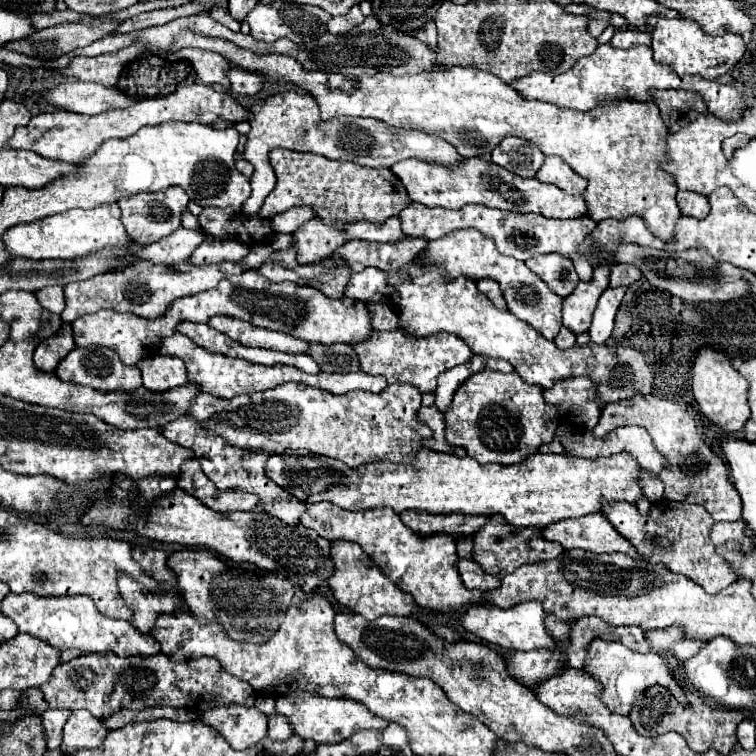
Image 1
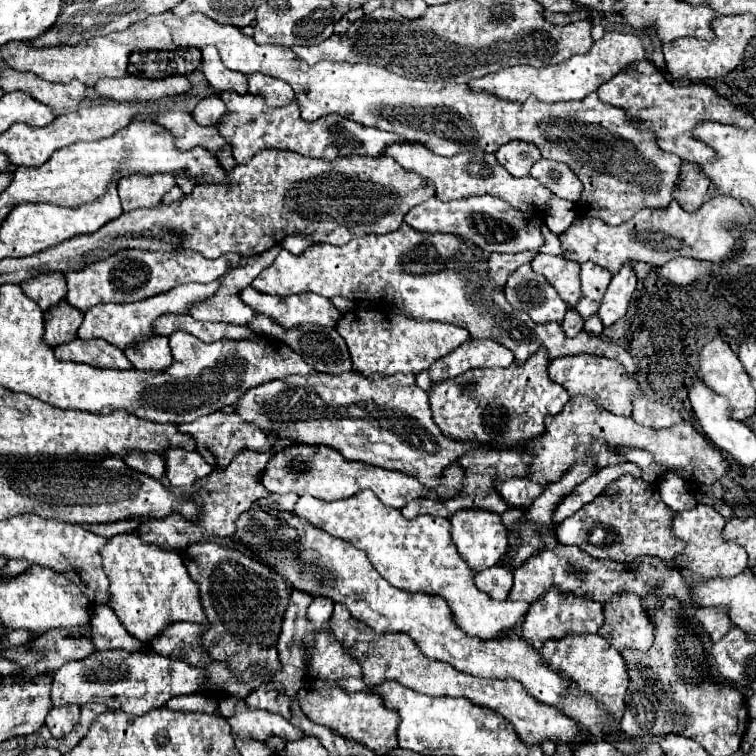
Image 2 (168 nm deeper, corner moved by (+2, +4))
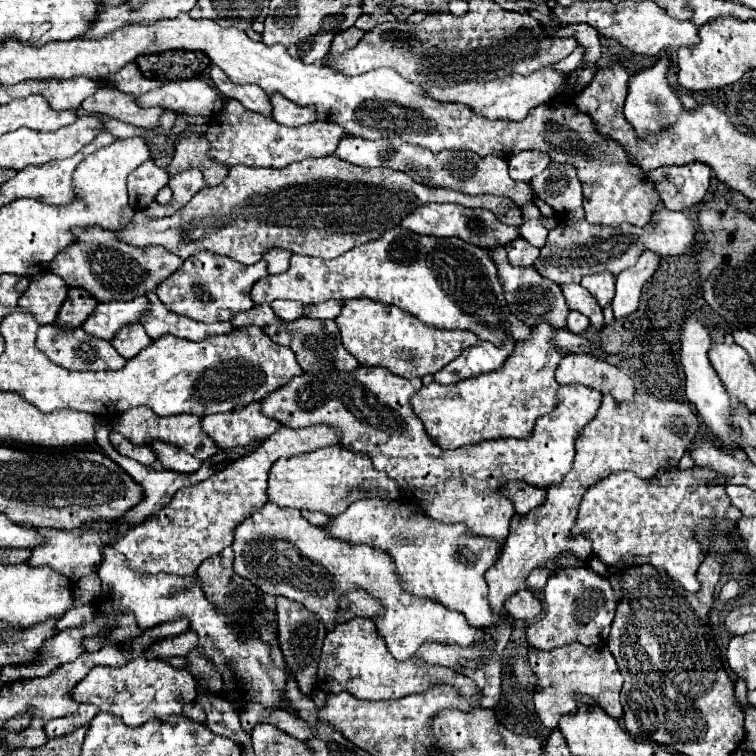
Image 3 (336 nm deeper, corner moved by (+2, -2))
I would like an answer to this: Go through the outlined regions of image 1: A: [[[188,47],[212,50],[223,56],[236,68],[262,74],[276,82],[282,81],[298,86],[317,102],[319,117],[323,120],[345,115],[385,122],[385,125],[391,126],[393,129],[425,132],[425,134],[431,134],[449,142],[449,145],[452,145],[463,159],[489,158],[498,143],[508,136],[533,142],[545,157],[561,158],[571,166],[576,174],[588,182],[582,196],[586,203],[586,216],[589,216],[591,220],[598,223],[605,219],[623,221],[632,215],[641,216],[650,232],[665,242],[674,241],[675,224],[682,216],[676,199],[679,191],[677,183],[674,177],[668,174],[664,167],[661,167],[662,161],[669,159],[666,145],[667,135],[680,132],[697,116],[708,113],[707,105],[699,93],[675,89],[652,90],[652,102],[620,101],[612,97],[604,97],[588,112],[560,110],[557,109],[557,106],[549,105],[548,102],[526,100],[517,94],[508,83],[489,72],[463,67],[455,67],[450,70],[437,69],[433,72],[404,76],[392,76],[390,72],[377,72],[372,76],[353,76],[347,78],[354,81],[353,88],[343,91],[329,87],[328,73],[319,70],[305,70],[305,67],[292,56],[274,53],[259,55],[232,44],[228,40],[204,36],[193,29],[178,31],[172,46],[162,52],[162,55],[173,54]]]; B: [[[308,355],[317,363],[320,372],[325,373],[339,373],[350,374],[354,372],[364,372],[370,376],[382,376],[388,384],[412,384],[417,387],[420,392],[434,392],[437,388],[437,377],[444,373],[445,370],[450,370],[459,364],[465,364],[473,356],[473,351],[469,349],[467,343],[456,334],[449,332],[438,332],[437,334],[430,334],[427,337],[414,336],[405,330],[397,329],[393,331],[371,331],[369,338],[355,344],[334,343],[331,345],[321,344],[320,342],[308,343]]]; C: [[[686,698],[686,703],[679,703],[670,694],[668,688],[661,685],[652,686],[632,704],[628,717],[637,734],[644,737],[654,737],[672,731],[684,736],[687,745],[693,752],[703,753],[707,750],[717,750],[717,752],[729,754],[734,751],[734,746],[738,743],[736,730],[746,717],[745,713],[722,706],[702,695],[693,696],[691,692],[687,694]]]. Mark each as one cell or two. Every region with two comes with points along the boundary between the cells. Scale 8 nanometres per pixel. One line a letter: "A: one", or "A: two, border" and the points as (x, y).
A: two, border (652, 100), (658, 108), (662, 121), (670, 132)
B: two, border (352, 345), (351, 348), (356, 354), (360, 370)
C: one

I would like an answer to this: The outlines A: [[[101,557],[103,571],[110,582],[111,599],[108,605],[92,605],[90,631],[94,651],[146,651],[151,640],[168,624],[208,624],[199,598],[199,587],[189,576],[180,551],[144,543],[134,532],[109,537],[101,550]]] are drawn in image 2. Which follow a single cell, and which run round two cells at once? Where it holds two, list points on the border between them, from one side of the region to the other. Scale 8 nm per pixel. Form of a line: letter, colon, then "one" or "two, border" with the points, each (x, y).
A: two, border (108, 604), (120, 619), (122, 626), (147, 645)

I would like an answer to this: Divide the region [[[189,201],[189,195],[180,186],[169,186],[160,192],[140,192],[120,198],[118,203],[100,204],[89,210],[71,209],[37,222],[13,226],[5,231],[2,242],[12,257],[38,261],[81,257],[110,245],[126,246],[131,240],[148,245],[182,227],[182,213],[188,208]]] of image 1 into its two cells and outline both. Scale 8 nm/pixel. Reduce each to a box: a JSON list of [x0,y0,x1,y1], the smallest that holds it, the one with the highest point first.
[[120,186,189,244],[2,203,131,261]]

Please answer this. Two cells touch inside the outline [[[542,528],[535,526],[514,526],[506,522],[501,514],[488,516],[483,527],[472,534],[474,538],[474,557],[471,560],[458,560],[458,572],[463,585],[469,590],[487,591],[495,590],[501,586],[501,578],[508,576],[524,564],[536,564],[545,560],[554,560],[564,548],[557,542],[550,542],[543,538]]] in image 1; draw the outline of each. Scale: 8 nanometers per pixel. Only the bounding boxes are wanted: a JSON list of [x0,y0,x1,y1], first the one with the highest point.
[[472,514,564,579],[458,559,501,594]]

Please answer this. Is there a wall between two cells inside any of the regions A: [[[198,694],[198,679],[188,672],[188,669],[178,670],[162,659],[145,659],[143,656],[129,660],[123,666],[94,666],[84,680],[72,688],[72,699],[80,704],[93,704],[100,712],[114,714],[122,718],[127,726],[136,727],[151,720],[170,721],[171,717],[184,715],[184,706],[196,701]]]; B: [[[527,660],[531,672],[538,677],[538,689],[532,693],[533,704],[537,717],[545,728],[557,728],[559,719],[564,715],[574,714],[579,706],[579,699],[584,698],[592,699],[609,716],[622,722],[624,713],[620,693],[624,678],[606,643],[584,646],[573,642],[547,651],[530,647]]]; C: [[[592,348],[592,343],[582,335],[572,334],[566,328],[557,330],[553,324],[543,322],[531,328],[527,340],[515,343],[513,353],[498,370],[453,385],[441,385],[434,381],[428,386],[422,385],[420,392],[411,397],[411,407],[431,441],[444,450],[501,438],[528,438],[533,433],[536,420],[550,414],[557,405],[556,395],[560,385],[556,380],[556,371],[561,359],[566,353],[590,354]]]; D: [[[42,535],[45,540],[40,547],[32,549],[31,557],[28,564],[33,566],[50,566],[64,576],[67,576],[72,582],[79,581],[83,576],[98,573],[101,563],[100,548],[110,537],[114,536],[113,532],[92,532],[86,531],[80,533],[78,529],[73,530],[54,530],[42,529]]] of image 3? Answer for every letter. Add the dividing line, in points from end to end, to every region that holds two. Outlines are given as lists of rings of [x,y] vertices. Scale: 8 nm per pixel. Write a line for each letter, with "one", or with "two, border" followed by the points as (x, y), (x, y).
A: one
B: one
C: two, border (557, 330), (552, 338), (552, 342), (565, 353)
D: one

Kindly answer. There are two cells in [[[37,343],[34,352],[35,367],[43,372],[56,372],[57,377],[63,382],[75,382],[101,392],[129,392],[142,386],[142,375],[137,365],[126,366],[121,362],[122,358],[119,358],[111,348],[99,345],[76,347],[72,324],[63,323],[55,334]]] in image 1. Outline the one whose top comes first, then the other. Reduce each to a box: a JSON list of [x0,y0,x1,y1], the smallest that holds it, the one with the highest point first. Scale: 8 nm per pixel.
[[34,323,76,372],[54,346,142,392]]

